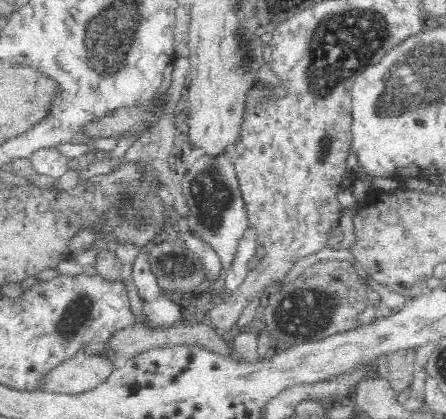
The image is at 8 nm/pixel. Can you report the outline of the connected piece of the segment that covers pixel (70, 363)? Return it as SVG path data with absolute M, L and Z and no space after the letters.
M82 350L38 377L34 389L65 395L85 393L104 382L111 371L109 359Z

